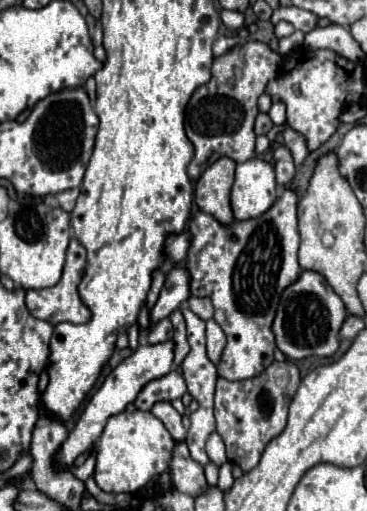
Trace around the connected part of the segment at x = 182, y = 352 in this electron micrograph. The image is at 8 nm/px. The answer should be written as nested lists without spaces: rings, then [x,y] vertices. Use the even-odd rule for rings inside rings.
[[[176,309],[172,315],[170,315],[170,321],[174,325],[174,365],[180,365],[182,359],[186,357],[186,353],[190,351],[190,345],[186,341],[186,323],[184,323],[184,317],[180,313],[180,309]]]

